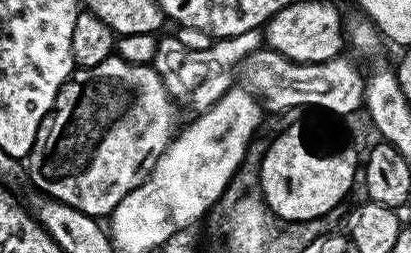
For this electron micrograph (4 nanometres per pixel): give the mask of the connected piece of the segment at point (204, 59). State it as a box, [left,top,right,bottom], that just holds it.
[152,28,264,113]

